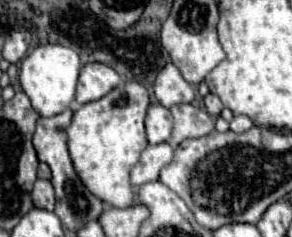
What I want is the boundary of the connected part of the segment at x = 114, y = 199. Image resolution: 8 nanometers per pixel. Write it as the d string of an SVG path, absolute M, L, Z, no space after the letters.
M125 81L105 97L81 105L73 113L73 121L67 129L69 153L77 175L95 197L101 197L101 201L111 207L129 207L133 203L129 169L139 161L141 151L149 145L145 137L147 109L147 89L137 81Z

